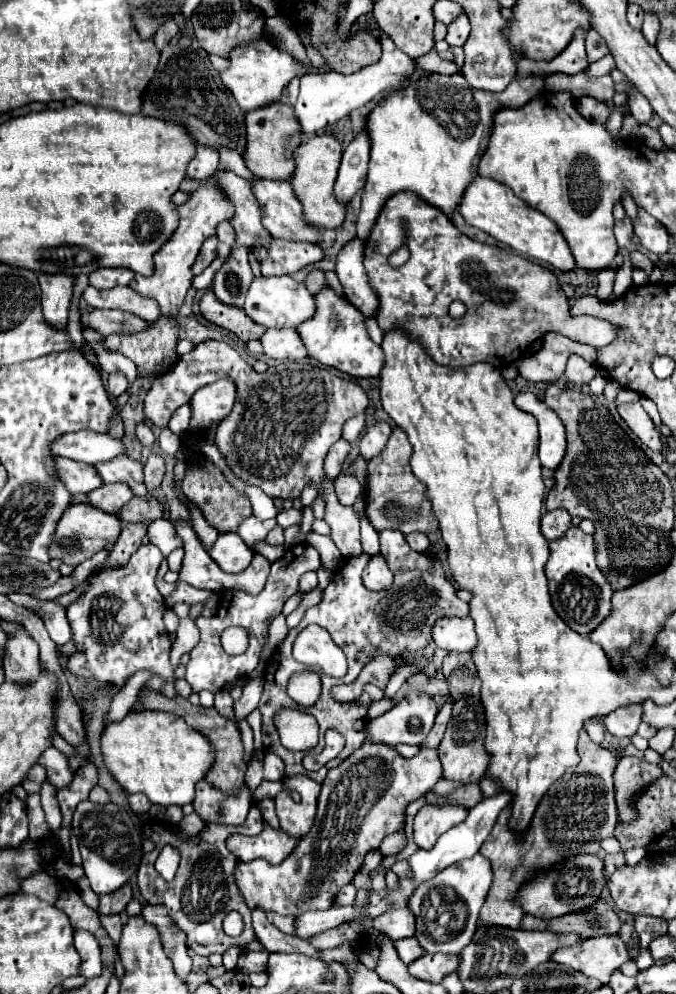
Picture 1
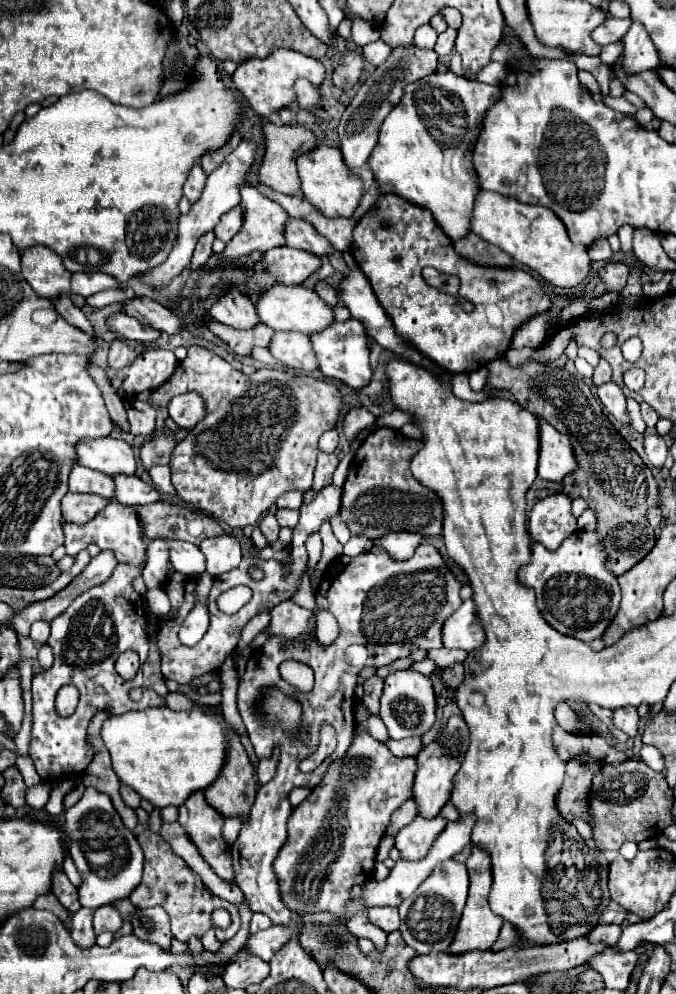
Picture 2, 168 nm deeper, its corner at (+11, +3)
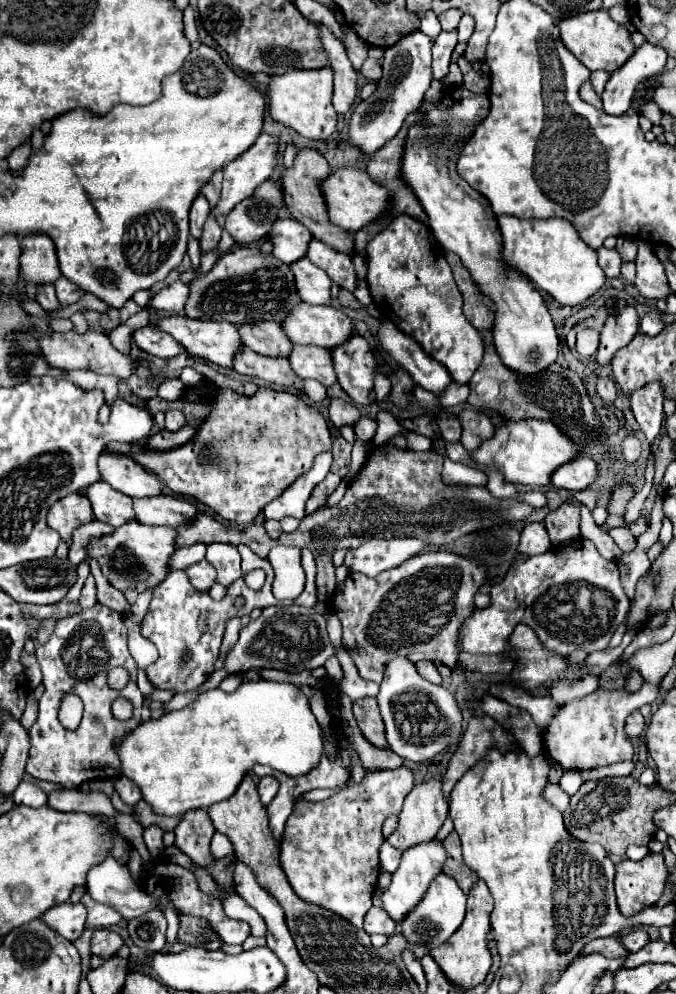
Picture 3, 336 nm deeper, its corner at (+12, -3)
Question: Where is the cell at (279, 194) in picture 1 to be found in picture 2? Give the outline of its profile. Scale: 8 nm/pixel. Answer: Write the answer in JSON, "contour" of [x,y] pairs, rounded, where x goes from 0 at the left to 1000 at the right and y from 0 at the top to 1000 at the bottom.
{"contour":[[[426,219],[420,227],[420,241],[429,249],[444,249],[470,258],[491,254],[491,245],[473,237],[456,221],[447,219]]]}

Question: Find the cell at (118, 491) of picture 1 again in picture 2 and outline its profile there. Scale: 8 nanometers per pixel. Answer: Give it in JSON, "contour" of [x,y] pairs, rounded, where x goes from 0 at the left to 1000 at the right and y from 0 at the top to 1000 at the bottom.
{"contour":[[[98,497],[92,501],[92,523],[124,527],[139,521],[163,503],[145,497]]]}

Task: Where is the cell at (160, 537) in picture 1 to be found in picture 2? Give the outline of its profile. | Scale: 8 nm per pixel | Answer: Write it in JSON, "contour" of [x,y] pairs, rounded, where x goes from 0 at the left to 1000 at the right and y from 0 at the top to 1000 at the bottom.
{"contour":[[[240,541],[249,551],[251,551],[251,563],[260,571],[260,575],[278,579],[278,581],[290,581],[302,575],[302,561],[299,555],[293,553],[290,547],[281,545],[269,545],[269,543],[251,543],[251,541]]]}

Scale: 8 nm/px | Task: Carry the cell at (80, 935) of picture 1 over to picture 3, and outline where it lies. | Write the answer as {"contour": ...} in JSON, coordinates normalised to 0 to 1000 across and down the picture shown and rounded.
{"contour":[[[129,897],[120,901],[120,909],[129,913],[129,934],[161,934],[182,926],[182,922],[158,909],[141,907]]]}

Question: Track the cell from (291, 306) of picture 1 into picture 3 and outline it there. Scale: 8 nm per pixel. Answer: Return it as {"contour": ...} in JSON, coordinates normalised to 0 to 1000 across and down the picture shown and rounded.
{"contour":[[[445,304],[419,324],[433,346],[463,346],[493,352],[525,336],[519,320],[493,308],[463,308]]]}

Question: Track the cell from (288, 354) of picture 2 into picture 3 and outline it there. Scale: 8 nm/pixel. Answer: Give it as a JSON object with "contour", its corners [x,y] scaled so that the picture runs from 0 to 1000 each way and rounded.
{"contour":[[[433,348],[428,358],[430,370],[442,380],[466,380],[481,390],[499,384],[490,354],[469,348]]]}

